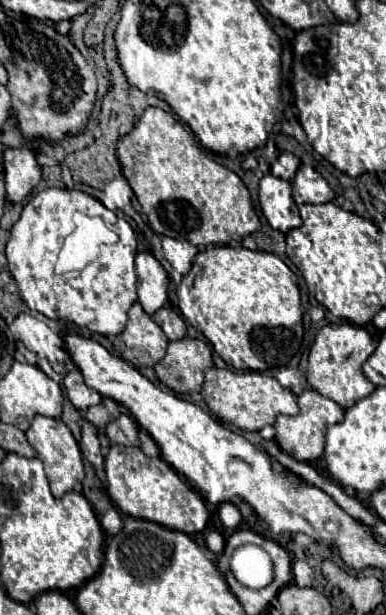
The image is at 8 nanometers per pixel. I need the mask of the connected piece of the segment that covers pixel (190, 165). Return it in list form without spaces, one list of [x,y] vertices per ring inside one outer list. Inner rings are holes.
[[[149,106],[131,132],[119,136],[117,156],[151,228],[161,236],[187,240],[193,246],[241,242],[261,228],[251,194],[241,178],[209,160],[191,132],[169,112]]]

